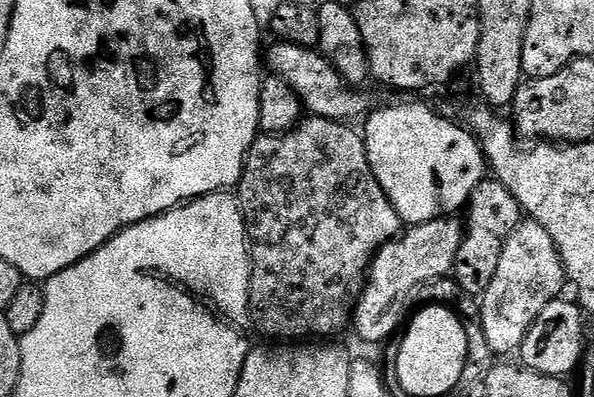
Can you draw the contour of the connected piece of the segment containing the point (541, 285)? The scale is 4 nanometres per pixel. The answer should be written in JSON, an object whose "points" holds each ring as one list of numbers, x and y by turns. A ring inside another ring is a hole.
{"points":[[524,220,499,251,490,277,488,287,483,287,484,299,480,302,484,342,496,354,515,355,526,332,530,332,534,320,538,320,538,312,563,295,560,293,566,287,564,260,550,232,542,224]]}

